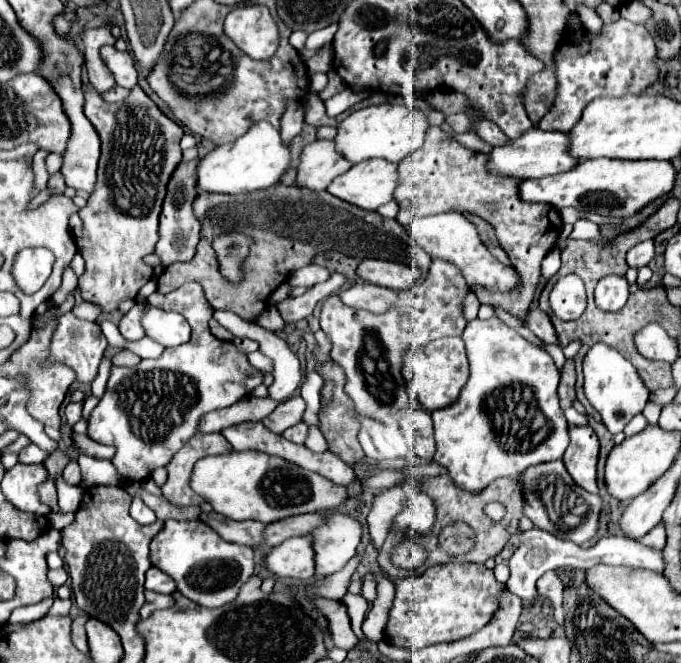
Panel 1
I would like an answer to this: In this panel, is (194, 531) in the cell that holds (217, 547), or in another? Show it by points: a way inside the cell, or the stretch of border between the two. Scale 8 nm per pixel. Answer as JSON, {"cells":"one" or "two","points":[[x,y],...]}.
{"cells":"one","points":[[204,554]]}

